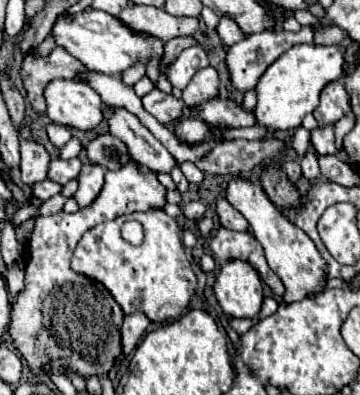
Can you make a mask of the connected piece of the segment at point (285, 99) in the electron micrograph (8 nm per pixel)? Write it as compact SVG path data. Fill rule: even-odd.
M295 45L271 63L257 83L257 123L275 131L297 129L301 119L319 105L323 87L343 77L343 51L341 45Z

